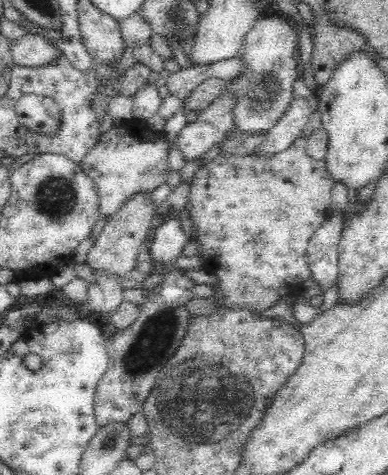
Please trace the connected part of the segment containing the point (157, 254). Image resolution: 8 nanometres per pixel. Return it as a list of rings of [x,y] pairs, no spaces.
[[[176,214],[155,230],[155,233],[151,235],[152,241],[149,242],[148,250],[150,250],[152,263],[157,269],[159,266],[177,261],[189,240],[180,228]]]

